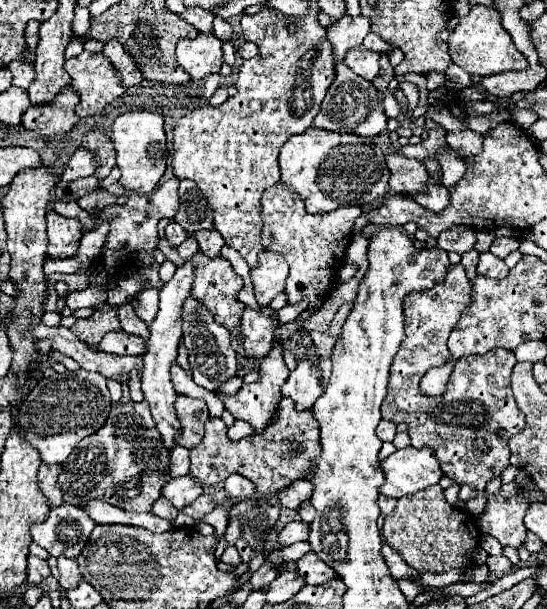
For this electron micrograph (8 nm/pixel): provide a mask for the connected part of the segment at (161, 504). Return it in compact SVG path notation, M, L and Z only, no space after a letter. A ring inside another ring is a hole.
M158 498L158 500L154 502L154 506L152 506L152 512L154 512L156 516L160 516L160 518L170 520L170 522L174 522L174 518L176 518L176 514L178 514L178 510L176 510L166 498Z

